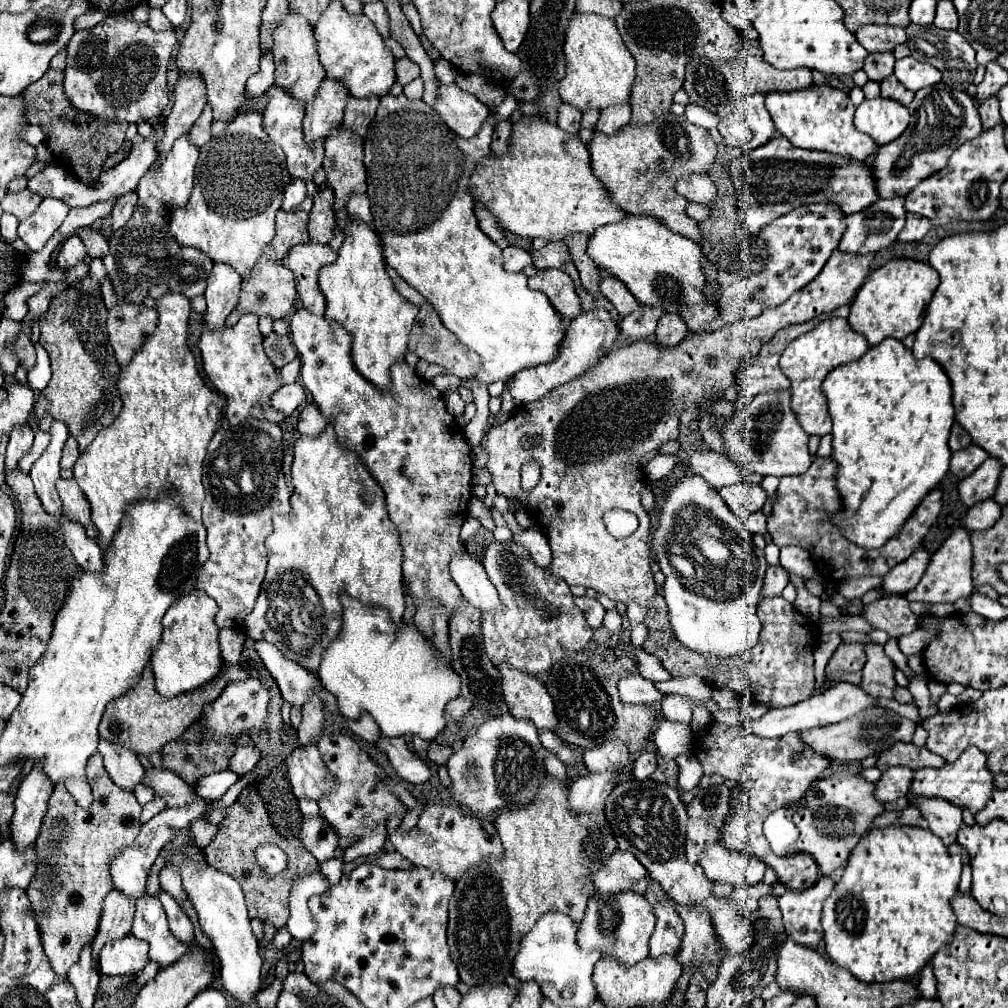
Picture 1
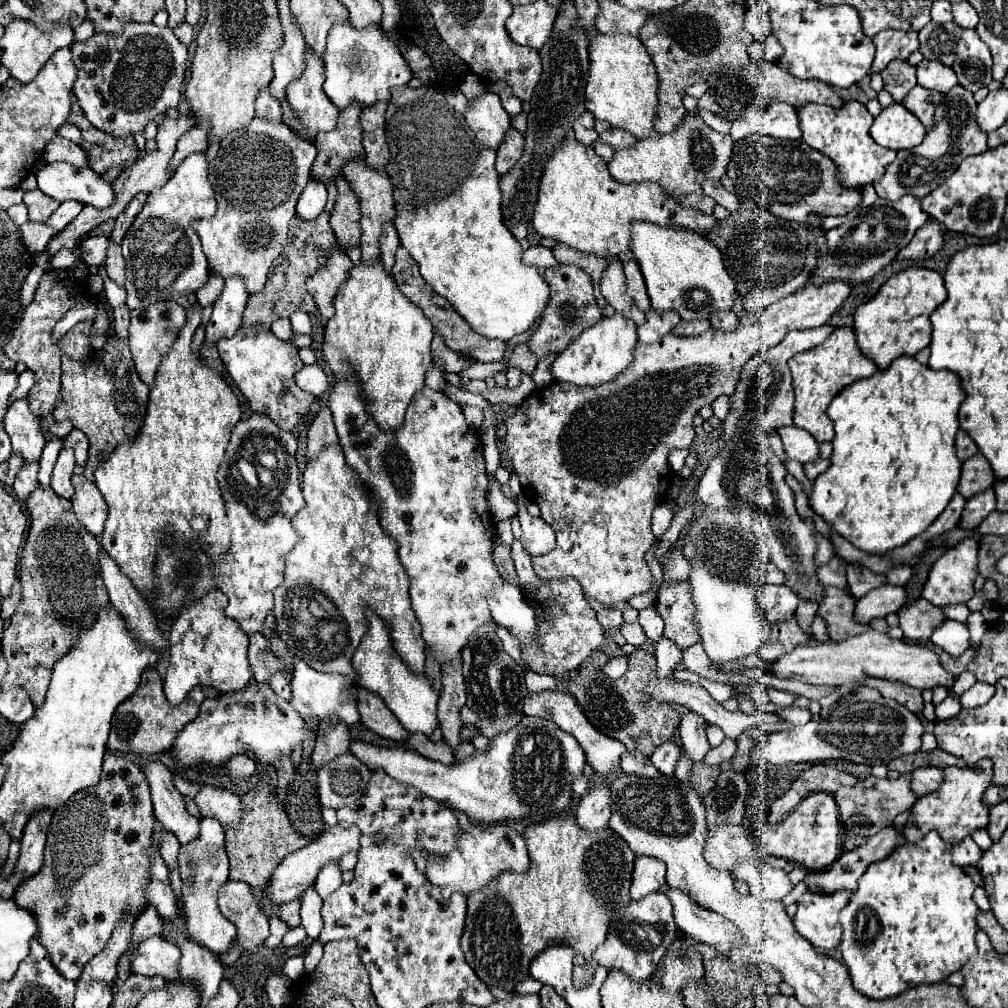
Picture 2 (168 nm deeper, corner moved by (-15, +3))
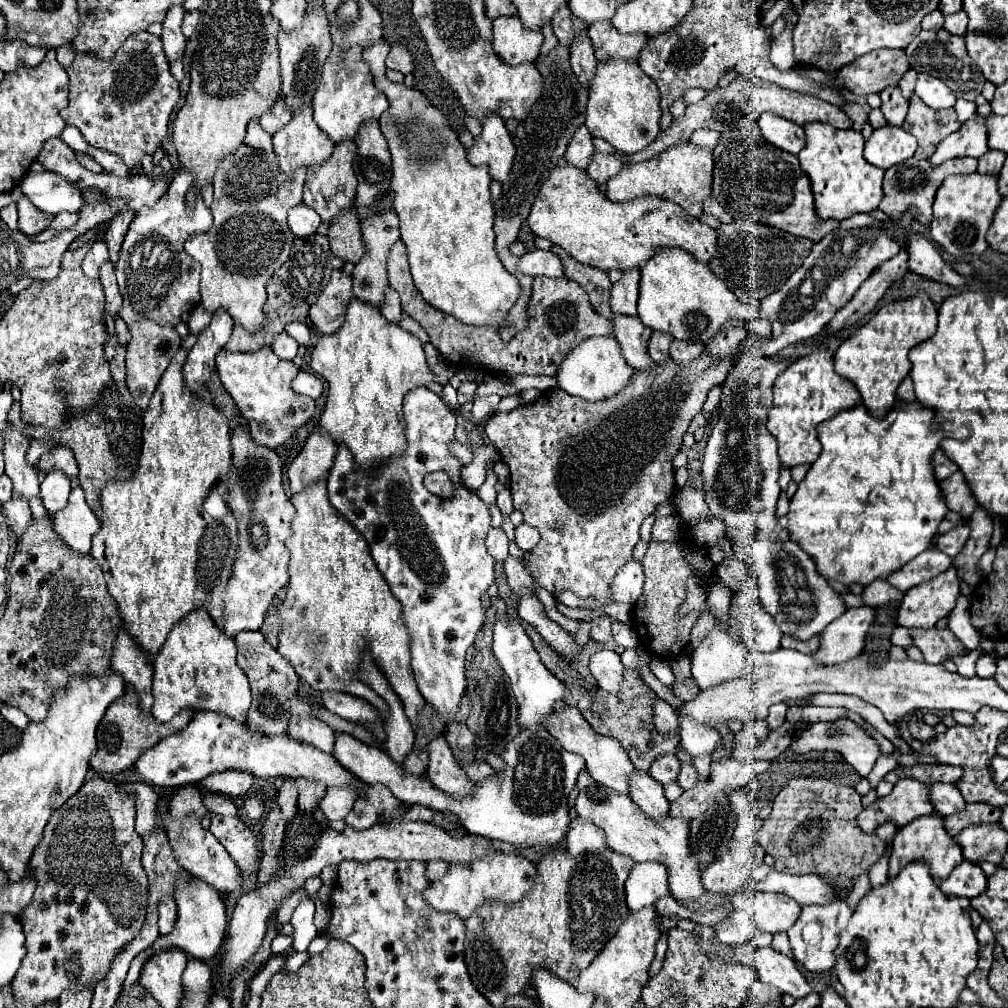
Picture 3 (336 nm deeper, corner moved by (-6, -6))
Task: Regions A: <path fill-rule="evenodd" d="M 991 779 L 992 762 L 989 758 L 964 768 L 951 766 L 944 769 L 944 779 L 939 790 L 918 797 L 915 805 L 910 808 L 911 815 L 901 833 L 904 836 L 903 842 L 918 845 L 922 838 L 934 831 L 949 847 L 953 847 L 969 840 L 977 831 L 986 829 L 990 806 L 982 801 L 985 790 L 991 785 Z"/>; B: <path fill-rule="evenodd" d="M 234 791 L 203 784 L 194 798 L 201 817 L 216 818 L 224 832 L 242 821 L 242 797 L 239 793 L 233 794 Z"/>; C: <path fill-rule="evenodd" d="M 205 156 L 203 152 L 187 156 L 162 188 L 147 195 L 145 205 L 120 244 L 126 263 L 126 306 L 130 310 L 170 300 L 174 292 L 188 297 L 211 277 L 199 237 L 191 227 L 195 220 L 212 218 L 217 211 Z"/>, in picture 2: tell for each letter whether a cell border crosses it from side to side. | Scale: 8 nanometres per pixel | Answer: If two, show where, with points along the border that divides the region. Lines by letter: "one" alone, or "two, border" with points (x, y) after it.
A: one
B: one
C: one

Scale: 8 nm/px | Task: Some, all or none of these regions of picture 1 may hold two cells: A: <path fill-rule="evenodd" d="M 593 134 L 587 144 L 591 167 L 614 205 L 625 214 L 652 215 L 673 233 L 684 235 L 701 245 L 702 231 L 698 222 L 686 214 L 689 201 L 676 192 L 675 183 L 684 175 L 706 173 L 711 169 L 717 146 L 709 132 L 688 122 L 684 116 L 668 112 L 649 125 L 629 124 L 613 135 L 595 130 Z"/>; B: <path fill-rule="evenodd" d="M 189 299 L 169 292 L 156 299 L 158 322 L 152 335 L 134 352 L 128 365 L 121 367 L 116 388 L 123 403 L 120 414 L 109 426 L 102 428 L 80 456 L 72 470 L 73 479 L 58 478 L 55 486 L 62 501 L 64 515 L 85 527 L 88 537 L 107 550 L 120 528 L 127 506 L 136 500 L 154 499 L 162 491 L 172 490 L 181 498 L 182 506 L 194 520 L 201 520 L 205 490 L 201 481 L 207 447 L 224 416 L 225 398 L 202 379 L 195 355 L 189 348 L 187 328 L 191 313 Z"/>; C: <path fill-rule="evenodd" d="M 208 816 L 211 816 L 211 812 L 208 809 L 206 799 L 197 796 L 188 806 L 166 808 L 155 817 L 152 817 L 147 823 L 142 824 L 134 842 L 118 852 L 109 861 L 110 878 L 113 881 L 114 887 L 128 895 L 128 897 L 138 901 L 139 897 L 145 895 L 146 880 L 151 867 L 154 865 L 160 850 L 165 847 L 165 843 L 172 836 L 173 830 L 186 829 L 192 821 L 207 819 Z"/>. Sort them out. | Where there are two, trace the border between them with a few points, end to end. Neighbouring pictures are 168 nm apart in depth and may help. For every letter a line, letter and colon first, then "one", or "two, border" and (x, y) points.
A: one
B: two, border (73, 478), (89, 503), (91, 520), (98, 533), (97, 539)
C: one

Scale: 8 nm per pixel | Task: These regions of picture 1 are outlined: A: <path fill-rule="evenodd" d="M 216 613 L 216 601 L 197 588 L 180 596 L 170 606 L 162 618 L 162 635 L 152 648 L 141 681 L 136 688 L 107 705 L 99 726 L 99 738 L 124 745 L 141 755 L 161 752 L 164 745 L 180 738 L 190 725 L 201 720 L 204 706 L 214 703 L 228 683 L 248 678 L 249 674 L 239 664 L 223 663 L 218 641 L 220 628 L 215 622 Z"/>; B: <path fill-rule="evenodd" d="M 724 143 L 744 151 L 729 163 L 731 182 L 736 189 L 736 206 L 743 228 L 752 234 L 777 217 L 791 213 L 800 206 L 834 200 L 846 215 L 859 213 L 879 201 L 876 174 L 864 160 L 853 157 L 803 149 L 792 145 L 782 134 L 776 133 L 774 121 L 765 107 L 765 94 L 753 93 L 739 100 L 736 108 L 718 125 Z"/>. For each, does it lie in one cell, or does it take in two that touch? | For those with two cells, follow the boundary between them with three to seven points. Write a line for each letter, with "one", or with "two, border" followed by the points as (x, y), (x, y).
A: two, border (223, 663), (217, 674), (198, 688), (169, 697), (163, 696), (155, 688), (148, 664)
B: two, border (776, 134), (764, 143), (752, 151)

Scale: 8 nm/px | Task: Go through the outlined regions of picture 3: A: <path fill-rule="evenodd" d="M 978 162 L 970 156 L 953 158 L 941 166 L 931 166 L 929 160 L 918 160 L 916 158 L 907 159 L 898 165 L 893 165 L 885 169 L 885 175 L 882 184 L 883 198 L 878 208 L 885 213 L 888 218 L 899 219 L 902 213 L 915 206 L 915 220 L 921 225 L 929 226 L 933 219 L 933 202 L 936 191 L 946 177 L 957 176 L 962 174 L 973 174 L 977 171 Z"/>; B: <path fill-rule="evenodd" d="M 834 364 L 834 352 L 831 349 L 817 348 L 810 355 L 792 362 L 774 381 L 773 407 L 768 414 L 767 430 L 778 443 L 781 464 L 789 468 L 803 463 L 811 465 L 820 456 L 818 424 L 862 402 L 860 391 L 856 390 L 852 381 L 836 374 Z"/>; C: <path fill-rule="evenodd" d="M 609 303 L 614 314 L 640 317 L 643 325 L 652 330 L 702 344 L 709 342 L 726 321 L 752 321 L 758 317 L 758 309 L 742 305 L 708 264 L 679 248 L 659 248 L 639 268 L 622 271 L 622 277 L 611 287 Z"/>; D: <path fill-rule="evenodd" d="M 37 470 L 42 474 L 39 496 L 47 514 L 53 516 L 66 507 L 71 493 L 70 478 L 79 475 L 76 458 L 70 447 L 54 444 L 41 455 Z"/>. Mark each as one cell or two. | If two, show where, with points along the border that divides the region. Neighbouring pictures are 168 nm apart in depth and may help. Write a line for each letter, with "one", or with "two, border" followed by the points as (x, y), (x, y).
A: one
B: one
C: two, border (639, 268), (636, 303), (637, 315)
D: two, border (42, 474), (58, 469), (69, 478)

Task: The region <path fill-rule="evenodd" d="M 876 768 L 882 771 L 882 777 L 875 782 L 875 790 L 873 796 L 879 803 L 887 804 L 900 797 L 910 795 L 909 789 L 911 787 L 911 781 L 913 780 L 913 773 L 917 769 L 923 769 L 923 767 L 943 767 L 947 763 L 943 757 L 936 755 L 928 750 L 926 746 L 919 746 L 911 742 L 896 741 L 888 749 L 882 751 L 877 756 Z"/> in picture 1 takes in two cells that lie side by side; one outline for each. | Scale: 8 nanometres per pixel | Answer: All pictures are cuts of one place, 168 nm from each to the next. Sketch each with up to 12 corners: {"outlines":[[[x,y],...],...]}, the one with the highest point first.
{"outlines":[[[896,741],[877,756],[876,768],[917,771],[943,767],[943,757],[911,742]],[[888,768],[875,782],[873,796],[887,804],[910,795],[914,770]]]}

